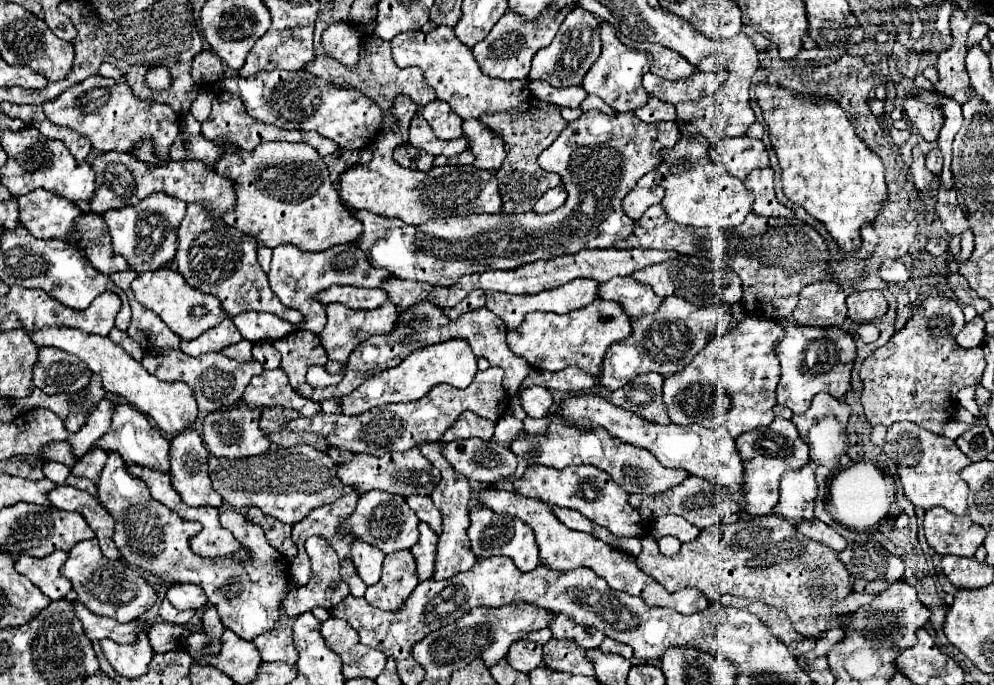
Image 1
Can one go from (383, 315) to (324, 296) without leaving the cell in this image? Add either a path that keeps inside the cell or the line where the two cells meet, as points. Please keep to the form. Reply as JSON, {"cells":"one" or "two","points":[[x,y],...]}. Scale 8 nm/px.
{"cells":"two","points":[[326,306],[337,302],[351,309],[371,310],[376,309],[388,300]]}

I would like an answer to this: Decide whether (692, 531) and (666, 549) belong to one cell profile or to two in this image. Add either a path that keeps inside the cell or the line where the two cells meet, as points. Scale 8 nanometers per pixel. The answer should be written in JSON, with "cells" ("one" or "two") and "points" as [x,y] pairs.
{"cells":"two","points":[[657,540],[662,539],[666,536],[673,536],[679,539],[679,541],[681,541],[682,544]]}

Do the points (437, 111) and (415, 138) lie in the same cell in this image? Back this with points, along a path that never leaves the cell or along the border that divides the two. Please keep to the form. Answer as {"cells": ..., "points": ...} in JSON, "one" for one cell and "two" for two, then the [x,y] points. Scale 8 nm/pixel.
{"cells":"two","points":[[416,114],[425,118],[425,121],[431,126],[432,132],[435,132],[437,139],[454,141],[462,136]]}

